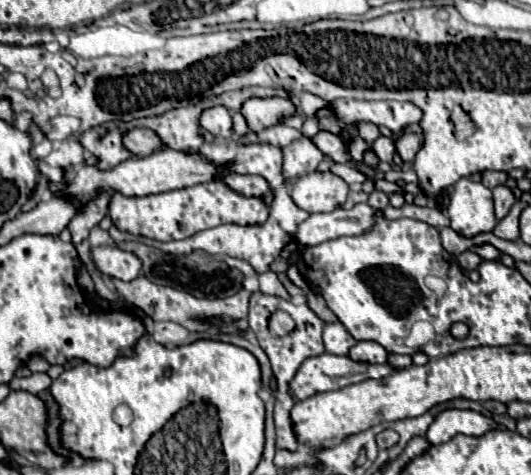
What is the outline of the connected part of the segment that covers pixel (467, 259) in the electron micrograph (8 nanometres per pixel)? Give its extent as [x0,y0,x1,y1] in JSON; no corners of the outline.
[457,250,485,272]

